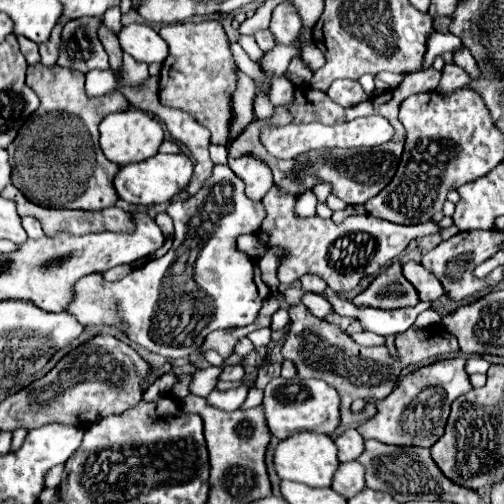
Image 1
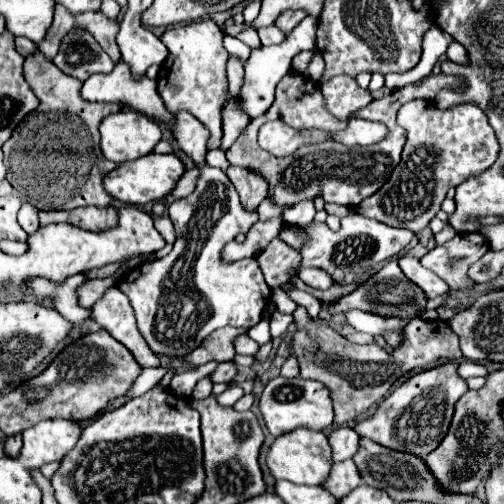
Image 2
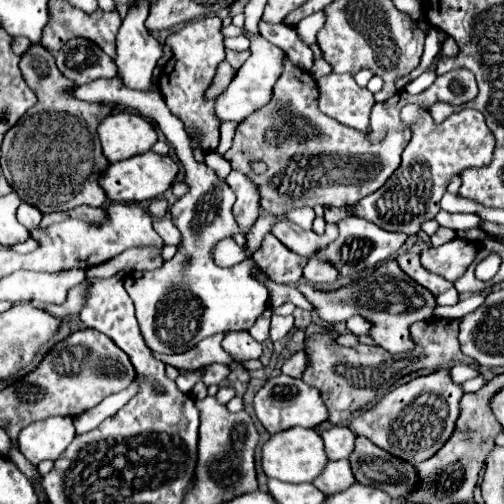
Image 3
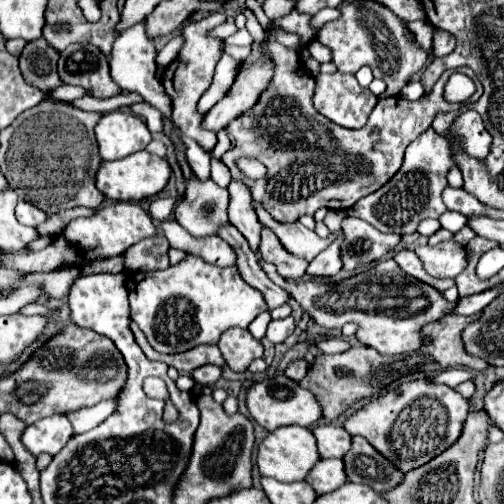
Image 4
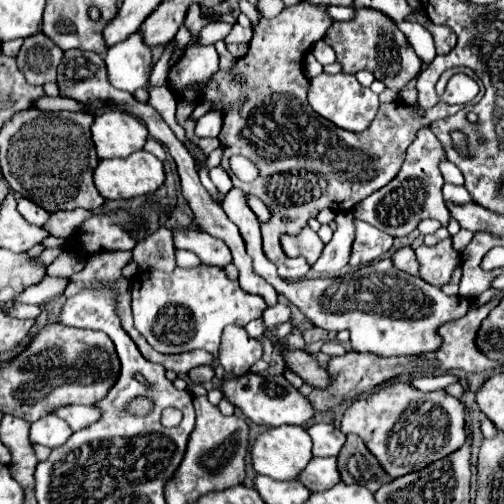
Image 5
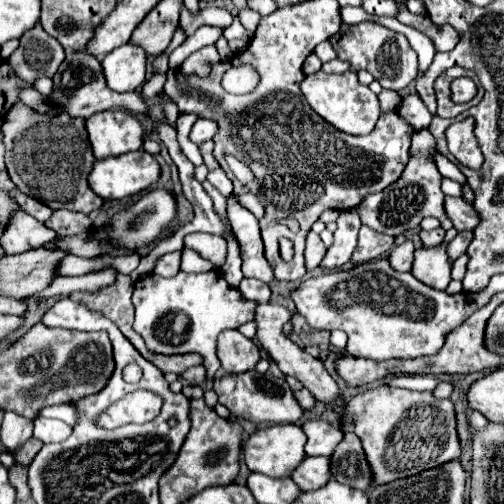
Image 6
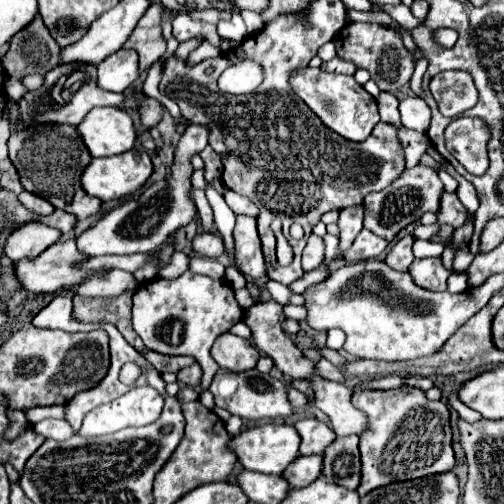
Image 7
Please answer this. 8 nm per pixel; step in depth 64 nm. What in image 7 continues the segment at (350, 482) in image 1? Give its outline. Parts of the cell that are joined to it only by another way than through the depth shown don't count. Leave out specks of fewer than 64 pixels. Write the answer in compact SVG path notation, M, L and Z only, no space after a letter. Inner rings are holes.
M298 456L286 470L284 478L292 484L292 488L306 488L322 474L322 456Z

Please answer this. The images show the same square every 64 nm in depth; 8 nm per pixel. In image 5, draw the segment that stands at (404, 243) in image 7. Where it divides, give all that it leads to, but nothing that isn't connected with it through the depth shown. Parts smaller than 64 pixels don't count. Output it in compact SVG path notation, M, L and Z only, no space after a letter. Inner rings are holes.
M408 246L400 248L400 250L392 256L392 262L394 262L394 266L396 266L398 270L408 272L408 274L412 274L412 276L418 276L418 260L416 260L416 255L412 248L408 248Z

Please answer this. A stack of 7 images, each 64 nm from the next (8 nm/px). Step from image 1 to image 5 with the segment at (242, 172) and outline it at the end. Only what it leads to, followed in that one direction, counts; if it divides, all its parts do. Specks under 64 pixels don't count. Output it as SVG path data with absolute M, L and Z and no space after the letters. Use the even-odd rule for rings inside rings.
M232 188L224 196L222 210L238 226L246 242L246 252L254 260L254 270L292 304L296 304L314 326L334 332L350 330L350 344L356 352L372 352L376 356L418 356L438 350L438 328L444 322L456 320L468 312L468 298L446 296L440 288L424 282L420 276L394 268L390 258L348 272L344 278L304 278L298 282L286 282L278 276L276 266L262 252L260 222L250 210L246 194L240 192L240 188Z

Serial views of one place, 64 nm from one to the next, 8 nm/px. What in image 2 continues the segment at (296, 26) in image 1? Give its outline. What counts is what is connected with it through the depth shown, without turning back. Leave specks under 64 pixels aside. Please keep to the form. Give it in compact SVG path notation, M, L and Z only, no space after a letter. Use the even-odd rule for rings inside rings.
M284 10L284 12L276 18L274 26L280 28L280 30L288 36L288 34L292 32L292 28L296 28L296 24L300 24L304 18L306 18L306 12L304 12L304 10Z

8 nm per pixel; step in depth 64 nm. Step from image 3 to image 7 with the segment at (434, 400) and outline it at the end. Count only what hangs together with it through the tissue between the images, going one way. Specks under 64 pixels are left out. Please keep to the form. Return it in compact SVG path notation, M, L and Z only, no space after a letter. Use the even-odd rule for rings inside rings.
M364 390L352 396L352 404L368 416L368 428L360 434L362 484L358 494L364 496L378 486L398 480L412 480L446 472L454 468L454 448L450 430L450 410L444 400L432 402L424 390Z

